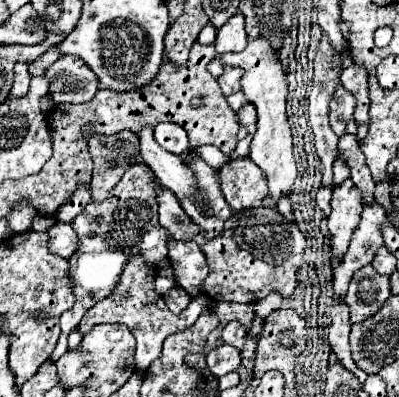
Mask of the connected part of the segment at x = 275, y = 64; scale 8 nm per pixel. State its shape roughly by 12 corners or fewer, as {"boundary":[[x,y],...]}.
{"boundary":[[249,40],[221,64],[245,70],[257,108],[249,158],[273,202],[293,188],[297,162],[285,114],[287,78],[267,40]]}

